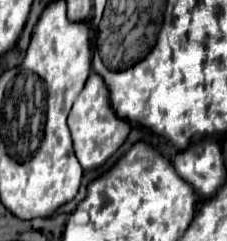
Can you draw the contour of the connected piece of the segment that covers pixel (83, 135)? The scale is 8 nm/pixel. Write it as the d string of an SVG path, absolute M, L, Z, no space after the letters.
M98 73L90 75L90 79L86 81L86 87L74 101L74 107L68 115L68 129L70 129L72 143L74 143L74 153L80 161L80 165L84 167L84 171L92 171L92 169L100 167L102 163L106 163L118 151L118 147L126 141L126 137L130 133L130 123L126 123L124 119L118 119L114 115L104 79Z

